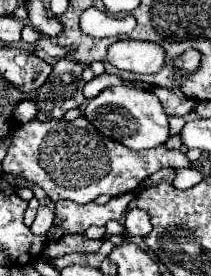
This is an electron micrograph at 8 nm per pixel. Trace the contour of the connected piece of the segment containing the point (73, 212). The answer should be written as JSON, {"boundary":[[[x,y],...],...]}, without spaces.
{"boundary":[[[124,193],[124,195],[112,197],[106,205],[96,205],[94,202],[80,205],[73,201],[60,200],[55,203],[56,222],[69,234],[84,233],[90,225],[104,227],[110,220],[120,220],[120,217],[126,213],[132,197],[134,197],[132,193]]]}

